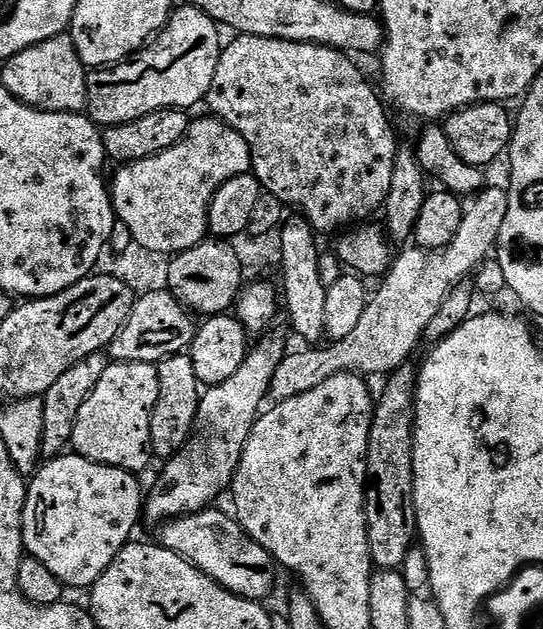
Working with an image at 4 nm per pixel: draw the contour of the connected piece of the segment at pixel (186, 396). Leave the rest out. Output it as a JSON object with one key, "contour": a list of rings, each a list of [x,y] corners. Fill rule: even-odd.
{"contour":[[[189,352],[177,353],[172,355],[168,359],[157,362],[158,366],[158,398],[156,399],[156,407],[152,411],[152,431],[150,432],[150,448],[155,458],[162,457],[161,459],[169,459],[176,456],[177,453],[182,452],[183,449],[187,448],[191,444],[192,438],[190,436],[195,435],[196,426],[198,425],[198,408],[202,402],[202,394],[204,392],[203,386],[199,385],[196,379],[196,371],[192,367],[192,359],[190,358]]]}

